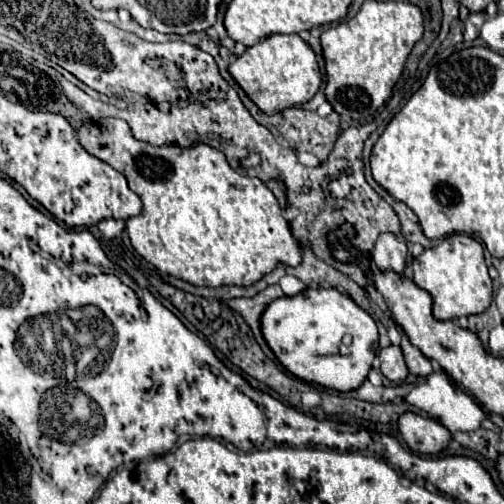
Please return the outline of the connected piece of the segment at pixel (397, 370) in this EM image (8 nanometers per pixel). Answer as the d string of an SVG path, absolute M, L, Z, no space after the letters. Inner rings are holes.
M389 345L385 349L379 351L379 367L381 373L393 381L393 383L401 383L407 377L407 365L403 361L403 353L397 345Z

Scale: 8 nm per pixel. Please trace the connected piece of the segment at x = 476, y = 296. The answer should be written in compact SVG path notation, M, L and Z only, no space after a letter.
M463 233L445 237L439 245L425 249L413 259L413 283L433 297L433 317L439 321L483 313L491 305L491 277L483 259L483 245Z

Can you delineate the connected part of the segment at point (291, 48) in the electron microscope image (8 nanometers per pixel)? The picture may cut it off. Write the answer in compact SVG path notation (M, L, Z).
M269 35L229 63L229 73L247 97L267 115L307 103L321 85L321 71L311 47L299 35Z

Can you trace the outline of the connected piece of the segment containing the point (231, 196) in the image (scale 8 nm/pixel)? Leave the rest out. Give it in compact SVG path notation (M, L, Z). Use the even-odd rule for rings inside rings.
M99 119L83 123L77 129L77 139L87 153L121 171L127 177L131 191L135 191L143 201L141 213L137 217L129 217L125 221L125 229L135 251L153 263L161 273L207 287L251 285L269 273L277 263L291 267L301 263L299 243L293 239L289 223L283 219L283 209L279 207L271 189L259 177L243 177L233 171L227 157L223 157L219 149L211 149L207 143L195 143L191 147L157 147L135 139L127 121L123 119Z

